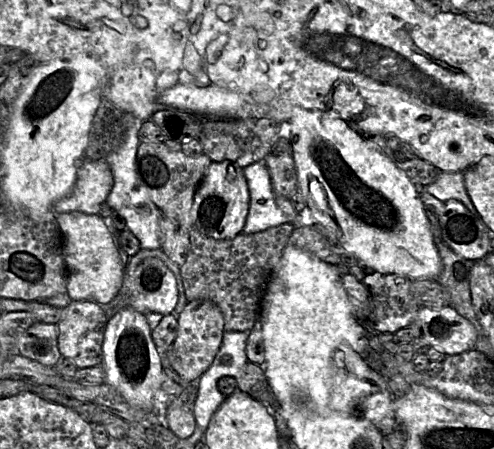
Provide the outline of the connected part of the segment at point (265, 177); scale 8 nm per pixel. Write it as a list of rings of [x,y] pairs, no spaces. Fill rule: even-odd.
[[[255,162],[243,169],[248,183],[250,205],[242,232],[253,234],[290,223],[290,218],[275,203],[276,196],[266,165]]]

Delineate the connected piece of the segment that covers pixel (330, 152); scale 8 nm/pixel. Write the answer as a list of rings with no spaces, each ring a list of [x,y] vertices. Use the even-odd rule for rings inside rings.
[[[304,110],[288,121],[298,190],[316,225],[332,232],[362,265],[412,280],[437,279],[441,260],[412,180],[344,120]]]

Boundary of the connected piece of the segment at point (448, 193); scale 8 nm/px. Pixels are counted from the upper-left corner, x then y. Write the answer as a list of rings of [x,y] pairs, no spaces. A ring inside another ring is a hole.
[[[440,171],[436,180],[427,185],[424,191],[442,202],[458,200],[471,212],[478,214],[467,194],[462,172]]]

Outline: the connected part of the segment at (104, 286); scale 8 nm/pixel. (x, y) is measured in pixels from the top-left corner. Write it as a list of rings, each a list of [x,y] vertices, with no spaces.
[[[71,211],[57,214],[56,219],[63,238],[67,294],[75,301],[107,304],[121,288],[124,276],[123,263],[112,232],[100,215]]]

